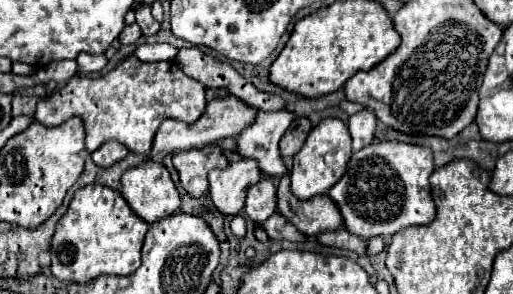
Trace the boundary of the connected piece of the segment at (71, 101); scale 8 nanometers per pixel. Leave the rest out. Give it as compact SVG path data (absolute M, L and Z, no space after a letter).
M130 54L114 70L110 70L108 74L104 74L100 78L74 76L60 92L54 92L52 96L38 102L34 118L44 126L58 126L58 124L66 122L68 118L78 116L78 118L82 118L82 122L86 126L86 150L88 152L94 152L98 146L102 146L108 140L118 140L124 146L128 146L130 152L144 154L152 148L152 140L154 140L162 120L172 118L172 120L180 120L184 124L194 124L206 108L204 94L206 94L206 88L200 82L188 78L180 70L178 64L174 64L174 62L142 62L134 54Z

